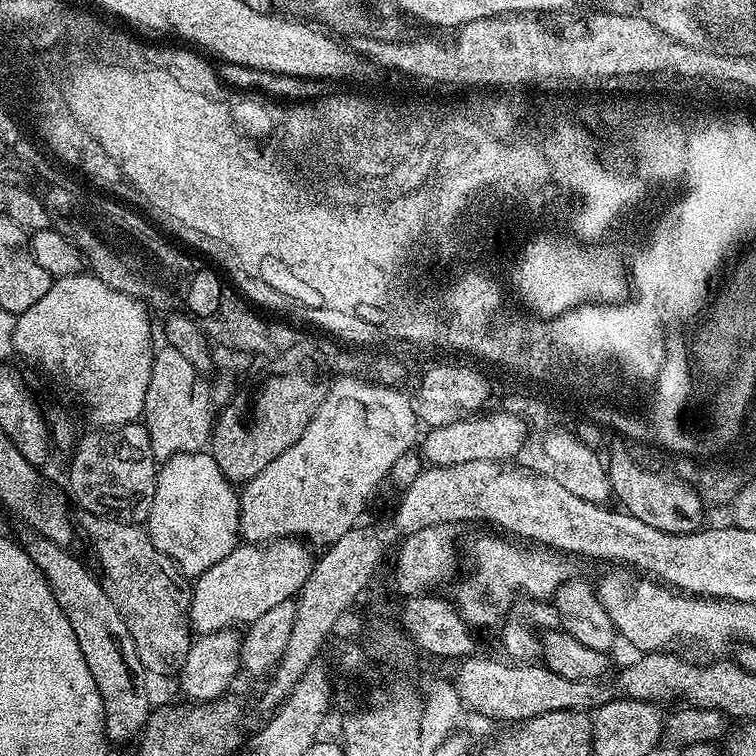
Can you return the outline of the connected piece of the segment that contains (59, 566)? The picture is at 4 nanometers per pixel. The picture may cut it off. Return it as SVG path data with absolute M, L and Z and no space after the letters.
M33 535L31 539L26 544L30 558L34 566L42 570L50 586L50 594L54 594L54 602L58 602L58 606L62 606L62 614L70 618L74 638L78 638L78 646L82 649L82 658L86 658L86 666L90 666L98 694L102 694L109 741L113 745L135 741L148 720L150 703L148 688L144 685L146 673L140 667L134 638L130 638L130 630L126 630L122 614L118 614L94 572L92 577L91 570L74 553L68 552L72 550L63 544L50 542L45 536Z

